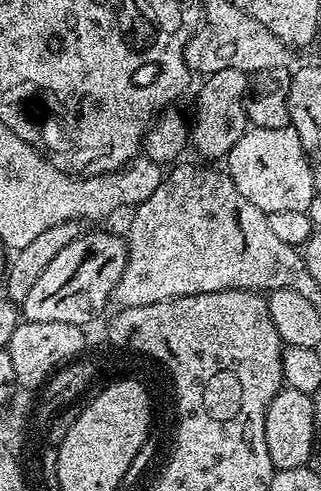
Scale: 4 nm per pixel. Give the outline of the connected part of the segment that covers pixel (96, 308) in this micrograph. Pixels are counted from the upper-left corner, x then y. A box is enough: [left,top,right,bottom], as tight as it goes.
[22,230,128,327]

